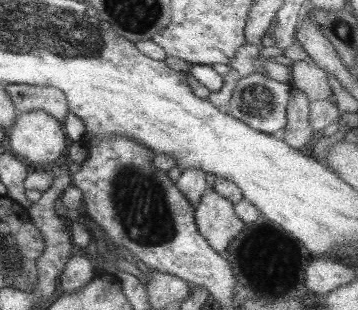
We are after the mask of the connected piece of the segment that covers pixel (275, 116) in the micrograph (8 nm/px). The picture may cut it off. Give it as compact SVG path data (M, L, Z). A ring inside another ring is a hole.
M259 72L240 78L224 111L263 134L272 135L286 125L286 106L291 93L290 82L280 83Z

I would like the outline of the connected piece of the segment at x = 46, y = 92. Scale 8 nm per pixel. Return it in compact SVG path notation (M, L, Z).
M6 83L3 90L18 114L43 111L62 123L68 113L65 95L52 86Z

